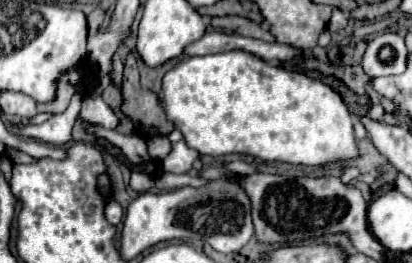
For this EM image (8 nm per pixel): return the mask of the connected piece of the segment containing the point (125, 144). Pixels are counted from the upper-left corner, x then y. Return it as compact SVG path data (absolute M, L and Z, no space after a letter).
M91 126L91 128L87 128L87 132L103 136L111 144L119 146L123 150L123 154L129 158L129 162L133 162L133 164L143 164L143 162L151 160L149 152L147 152L147 142L141 136L123 136L115 130L105 130L101 126Z

